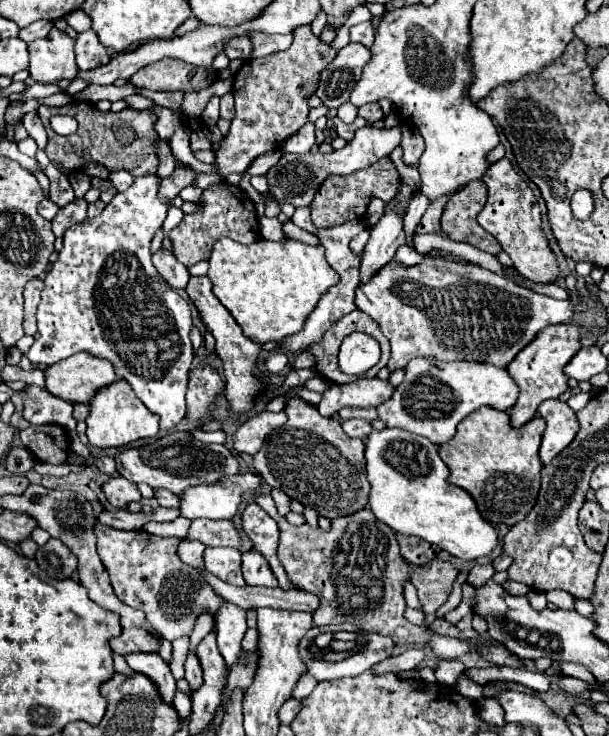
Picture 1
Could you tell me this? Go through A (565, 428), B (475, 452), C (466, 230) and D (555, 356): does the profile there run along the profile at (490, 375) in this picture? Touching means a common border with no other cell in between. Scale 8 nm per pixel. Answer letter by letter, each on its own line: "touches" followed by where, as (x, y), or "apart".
A: apart
B: touches (468, 414)
C: apart
D: touches (517, 388)

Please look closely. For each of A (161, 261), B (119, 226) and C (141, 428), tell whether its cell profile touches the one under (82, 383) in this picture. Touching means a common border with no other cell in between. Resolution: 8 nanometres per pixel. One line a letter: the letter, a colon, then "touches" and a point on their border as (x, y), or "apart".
A: apart
B: touches (93, 356)
C: touches (102, 387)

